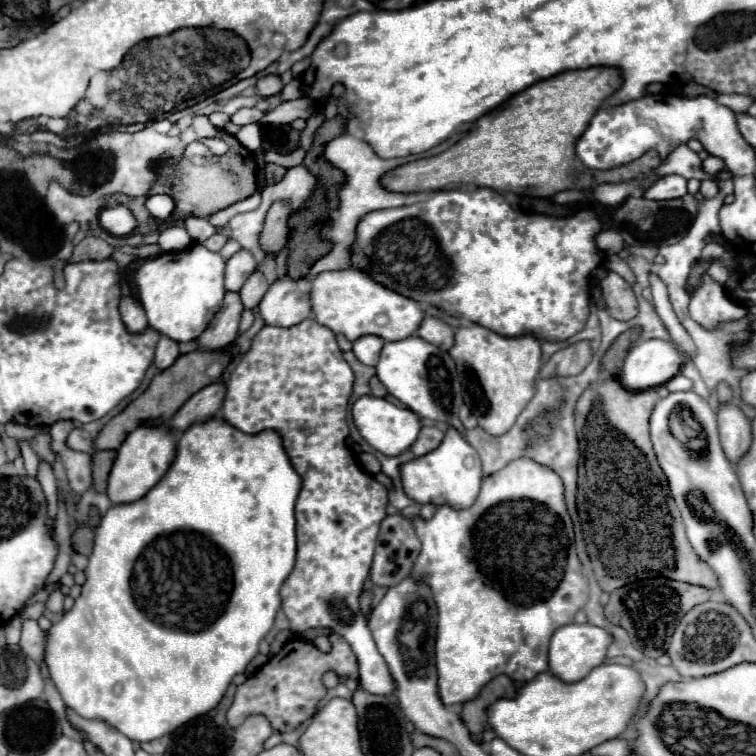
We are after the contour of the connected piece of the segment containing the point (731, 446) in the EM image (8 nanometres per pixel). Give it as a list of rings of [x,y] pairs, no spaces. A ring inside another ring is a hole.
[[[726,402],[718,408],[718,426],[720,426],[720,442],[730,462],[738,462],[746,450],[750,448],[752,434],[750,434],[750,420],[744,412]]]

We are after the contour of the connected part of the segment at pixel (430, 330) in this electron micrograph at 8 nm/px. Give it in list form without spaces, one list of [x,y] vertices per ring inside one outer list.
[[[432,316],[424,318],[424,322],[420,324],[416,334],[420,338],[436,344],[438,348],[444,348],[444,350],[452,348],[452,344],[454,344],[454,328],[450,328],[446,322],[432,318]]]

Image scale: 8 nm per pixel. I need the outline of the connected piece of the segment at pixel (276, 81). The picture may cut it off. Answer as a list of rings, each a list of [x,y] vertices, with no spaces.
[[[270,74],[270,76],[260,78],[258,84],[256,84],[256,88],[258,88],[258,94],[260,94],[260,96],[268,98],[268,96],[280,94],[280,90],[284,88],[284,84],[282,84],[282,78],[280,78],[278,74]]]

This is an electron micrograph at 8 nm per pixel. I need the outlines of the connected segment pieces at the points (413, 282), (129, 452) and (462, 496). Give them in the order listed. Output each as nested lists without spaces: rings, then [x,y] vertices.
[[[490,188],[436,192],[426,202],[366,214],[356,228],[352,262],[354,268],[368,272],[376,282],[412,300],[430,302],[448,316],[468,318],[502,336],[526,336],[532,332],[540,342],[556,342],[580,332],[590,316],[588,284],[592,270],[604,262],[602,250],[596,246],[600,230],[602,222],[590,208],[560,218],[512,209],[502,194]]]
[[[138,426],[134,432],[130,432],[118,448],[118,456],[108,478],[108,496],[112,504],[140,500],[140,496],[144,496],[144,492],[148,492],[148,488],[152,488],[152,484],[164,476],[174,454],[176,438],[174,432],[168,432],[168,426]]]
[[[450,426],[446,438],[442,440],[436,452],[428,452],[428,456],[414,458],[400,466],[402,488],[408,498],[418,504],[434,504],[434,506],[452,506],[452,508],[470,508],[480,492],[482,482],[482,464],[476,450],[460,436],[460,432]]]

